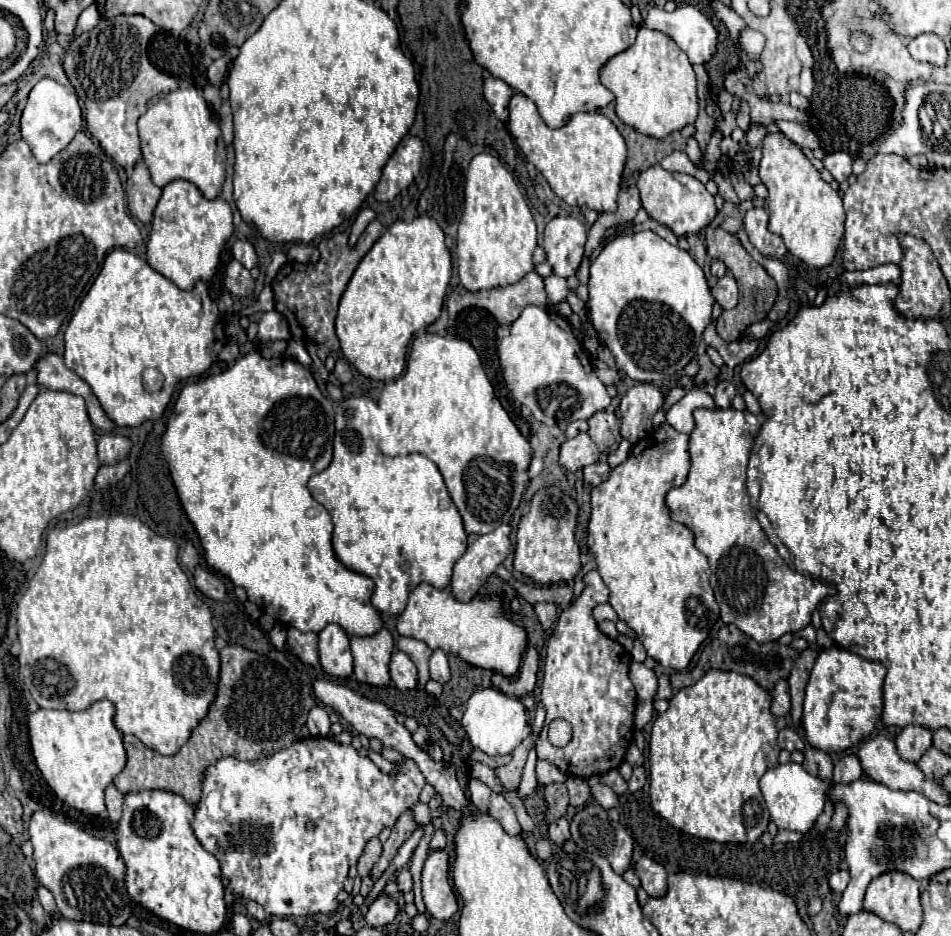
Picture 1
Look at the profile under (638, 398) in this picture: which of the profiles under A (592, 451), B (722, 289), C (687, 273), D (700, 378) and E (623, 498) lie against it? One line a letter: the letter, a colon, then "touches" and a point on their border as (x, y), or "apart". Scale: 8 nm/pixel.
A: apart
B: apart
C: touches (647, 382)
D: apart
E: touches (643, 437)

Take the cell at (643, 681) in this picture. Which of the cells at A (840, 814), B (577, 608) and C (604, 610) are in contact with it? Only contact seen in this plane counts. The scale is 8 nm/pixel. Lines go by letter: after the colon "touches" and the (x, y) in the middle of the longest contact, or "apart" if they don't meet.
A: apart
B: touches (632, 684)
C: apart

